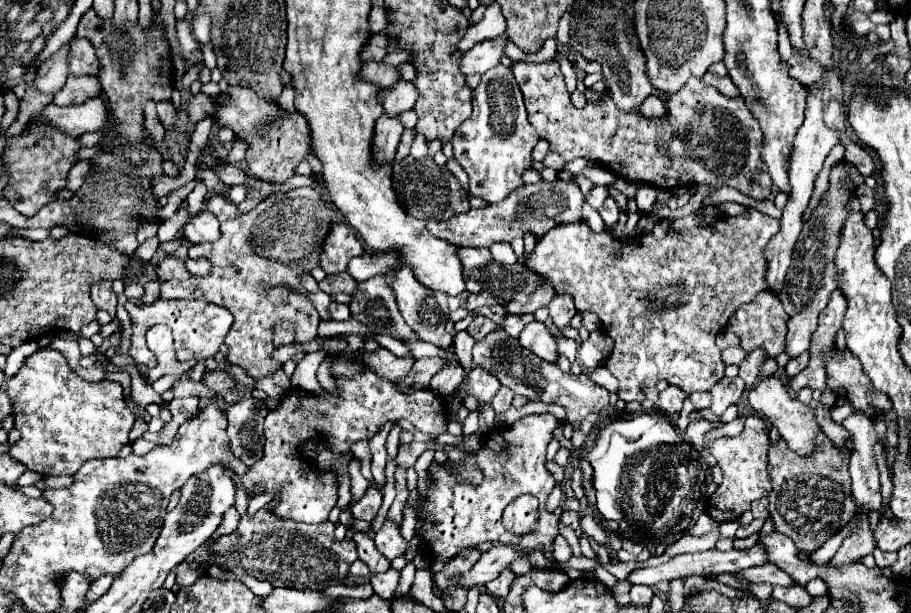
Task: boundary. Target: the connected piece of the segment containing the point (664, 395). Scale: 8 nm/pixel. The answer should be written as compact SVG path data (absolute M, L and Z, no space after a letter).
M671 384L667 390L659 392L659 400L655 402L655 406L661 408L663 412L667 412L667 414L673 414L673 412L681 410L685 398L687 398L687 394L681 392L681 388L677 388L677 386Z

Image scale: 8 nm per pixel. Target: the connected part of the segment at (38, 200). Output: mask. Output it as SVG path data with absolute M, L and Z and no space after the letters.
M31 126L17 138L7 140L7 148L3 150L5 170L11 174L9 184L3 190L3 196L13 204L13 208L25 216L35 216L45 204L53 200L53 194L59 188L65 188L65 178L69 168L77 158L79 144L75 138L69 138L53 128Z

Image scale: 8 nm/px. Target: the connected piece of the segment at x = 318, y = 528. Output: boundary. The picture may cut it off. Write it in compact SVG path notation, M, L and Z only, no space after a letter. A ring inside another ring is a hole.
M271 506L261 508L255 516L249 516L249 514L241 516L237 530L229 536L221 536L219 540L215 540L215 544L209 550L197 548L193 554L189 554L175 568L177 584L191 586L197 580L199 564L209 560L211 552L215 552L217 558L209 564L221 564L229 572L243 568L249 574L253 574L257 580L267 580L273 586L311 588L311 590L325 590L329 586L329 580L345 578L345 574L349 572L349 566L357 560L355 542L353 540L343 540L343 542L335 540L331 522L303 524L303 522L283 520L271 512ZM329 554L333 558L337 558L333 562L333 566L329 564ZM329 568L335 568L337 574L329 574Z

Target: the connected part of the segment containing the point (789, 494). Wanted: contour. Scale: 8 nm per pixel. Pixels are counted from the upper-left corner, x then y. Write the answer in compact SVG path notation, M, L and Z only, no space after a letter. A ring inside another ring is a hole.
M821 432L821 448L817 448L813 456L797 456L797 452L793 452L781 438L775 444L769 444L767 456L769 456L769 476L773 482L773 490L767 496L769 498L767 508L775 522L775 530L789 536L801 552L813 552L821 548L823 542L829 540L833 534L837 534L857 512L857 504L853 504L853 496L851 496L851 478L849 478L851 448L849 446L837 448L831 442L831 438L825 436L825 432ZM825 482L829 482L829 486L821 488L821 484Z

